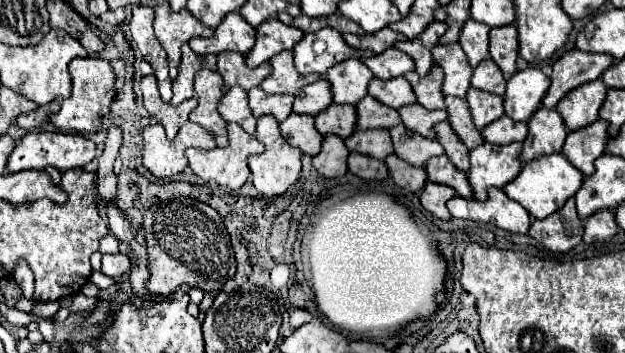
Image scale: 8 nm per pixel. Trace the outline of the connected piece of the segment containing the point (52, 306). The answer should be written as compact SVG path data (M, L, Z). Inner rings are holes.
M58 301L55 302L38 302L35 303L31 314L43 317L44 319L54 315L60 308Z

